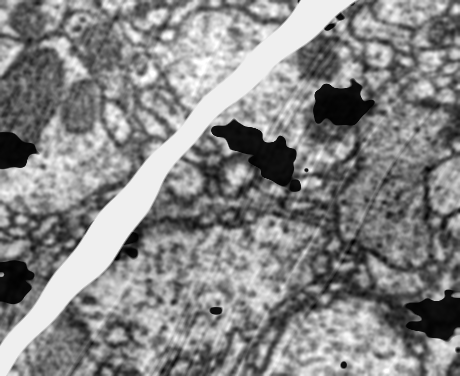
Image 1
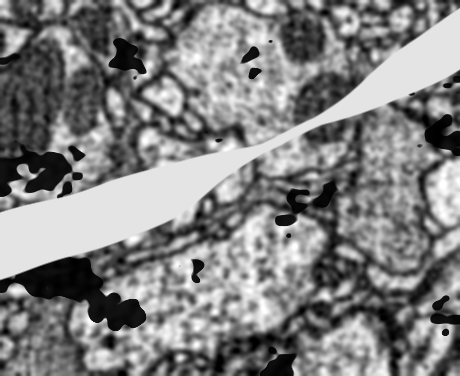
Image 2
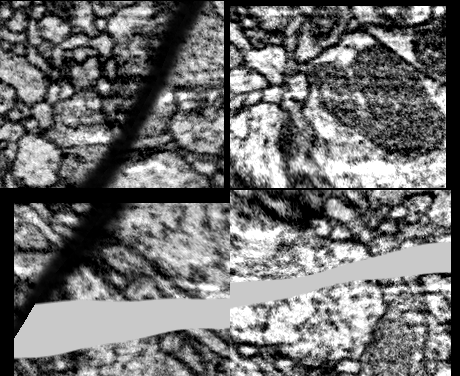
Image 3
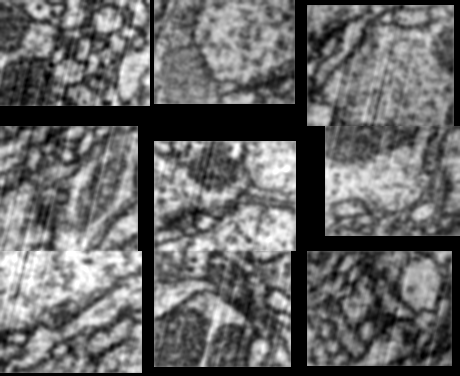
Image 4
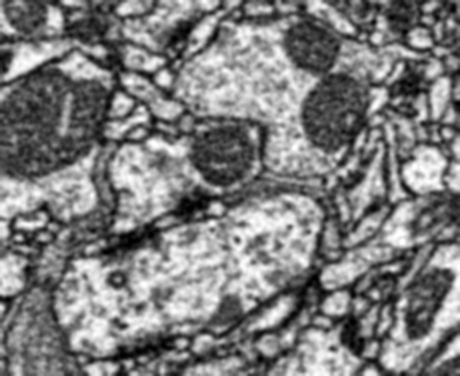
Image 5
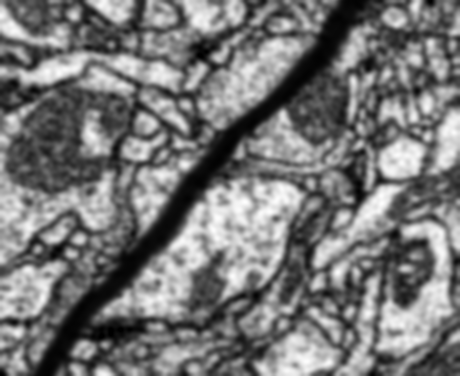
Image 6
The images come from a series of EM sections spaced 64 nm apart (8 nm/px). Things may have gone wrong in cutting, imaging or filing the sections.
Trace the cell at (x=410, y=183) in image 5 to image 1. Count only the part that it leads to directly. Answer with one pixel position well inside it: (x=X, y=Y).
(x=451, y=185)

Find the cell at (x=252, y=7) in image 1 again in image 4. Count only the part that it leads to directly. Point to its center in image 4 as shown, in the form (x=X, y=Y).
(x=403, y=17)

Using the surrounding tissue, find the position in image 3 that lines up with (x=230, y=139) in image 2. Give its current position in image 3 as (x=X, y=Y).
(x=190, y=108)

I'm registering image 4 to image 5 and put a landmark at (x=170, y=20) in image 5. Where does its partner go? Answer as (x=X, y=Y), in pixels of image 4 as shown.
(x=317, y=24)

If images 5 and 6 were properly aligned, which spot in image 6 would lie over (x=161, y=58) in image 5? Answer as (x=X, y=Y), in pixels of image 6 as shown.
(x=185, y=75)

